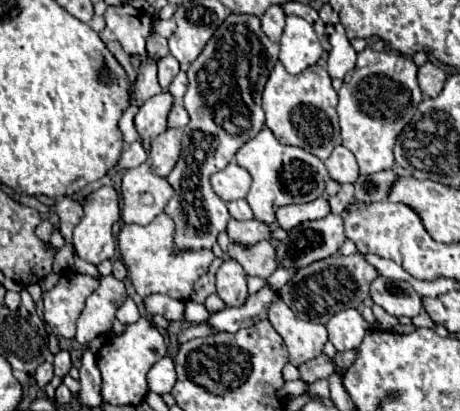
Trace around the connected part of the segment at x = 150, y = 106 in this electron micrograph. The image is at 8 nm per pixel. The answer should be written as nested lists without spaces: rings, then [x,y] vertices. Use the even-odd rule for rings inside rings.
[[[162,92],[158,96],[152,96],[140,106],[140,112],[134,118],[134,124],[138,130],[140,142],[144,142],[144,146],[150,148],[150,142],[168,128],[166,118],[172,108],[172,102],[174,98],[168,92]]]

